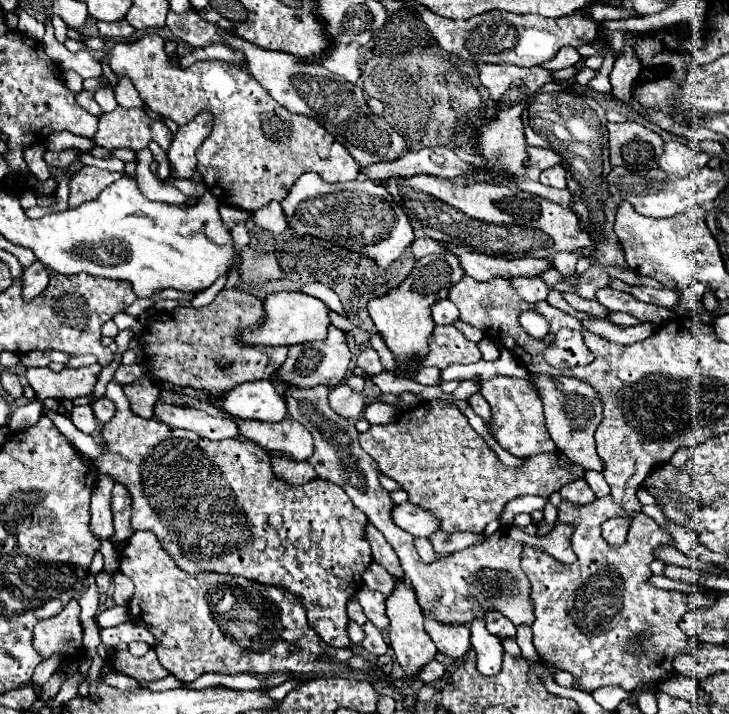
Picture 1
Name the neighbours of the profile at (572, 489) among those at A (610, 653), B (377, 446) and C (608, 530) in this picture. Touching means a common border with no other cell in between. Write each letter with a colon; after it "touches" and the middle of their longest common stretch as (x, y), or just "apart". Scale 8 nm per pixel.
A: touches (577, 503)
B: touches (569, 481)
C: apart

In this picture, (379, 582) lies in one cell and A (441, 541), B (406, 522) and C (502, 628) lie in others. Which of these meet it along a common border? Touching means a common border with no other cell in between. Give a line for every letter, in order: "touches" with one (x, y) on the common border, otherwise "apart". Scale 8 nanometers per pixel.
A: apart
B: apart
C: apart

